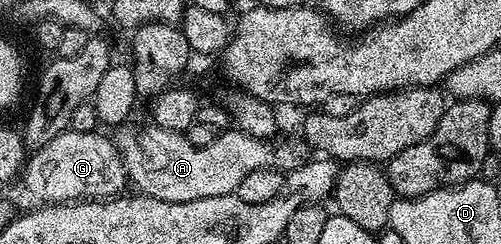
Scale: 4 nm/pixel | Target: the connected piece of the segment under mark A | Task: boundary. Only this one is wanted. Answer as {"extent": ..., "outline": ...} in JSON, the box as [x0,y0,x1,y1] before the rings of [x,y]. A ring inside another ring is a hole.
{"extent":[116,126,312,202],"outline":[[[126,126],[122,132],[116,136],[118,152],[122,156],[122,161],[126,167],[126,178],[131,185],[134,184],[139,193],[144,196],[151,196],[164,202],[192,202],[196,198],[216,198],[217,196],[229,196],[237,193],[240,182],[252,170],[261,168],[277,168],[279,172],[285,174],[291,172],[293,168],[299,168],[301,164],[311,159],[312,149],[305,140],[295,138],[295,140],[282,140],[279,144],[267,142],[256,138],[247,132],[237,130],[222,130],[209,146],[192,146],[188,142],[186,135],[172,130],[164,130],[157,126],[150,128],[130,128]]]}

